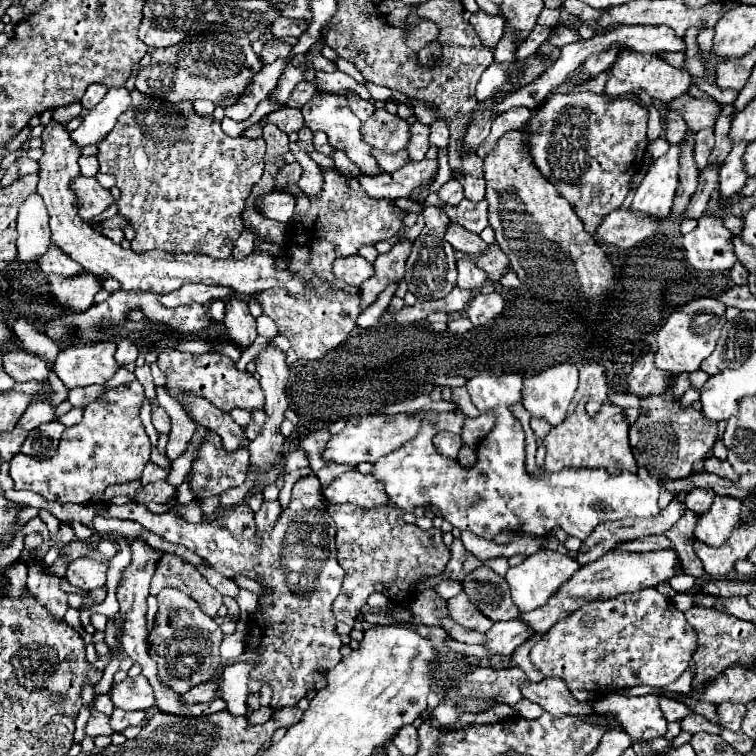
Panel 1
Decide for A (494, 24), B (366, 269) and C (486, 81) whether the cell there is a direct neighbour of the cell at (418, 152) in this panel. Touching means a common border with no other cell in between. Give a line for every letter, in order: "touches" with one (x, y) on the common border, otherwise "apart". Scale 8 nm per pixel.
A: apart
B: apart
C: apart

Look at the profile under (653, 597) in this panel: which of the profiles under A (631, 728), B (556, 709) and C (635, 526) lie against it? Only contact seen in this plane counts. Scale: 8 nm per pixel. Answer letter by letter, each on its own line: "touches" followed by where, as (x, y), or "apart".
A: touches (606, 696)
B: touches (569, 690)
C: apart

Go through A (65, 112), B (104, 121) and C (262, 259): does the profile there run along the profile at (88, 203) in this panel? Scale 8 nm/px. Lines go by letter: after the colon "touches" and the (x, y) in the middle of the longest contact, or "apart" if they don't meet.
A: apart
B: apart
C: touches (77, 199)

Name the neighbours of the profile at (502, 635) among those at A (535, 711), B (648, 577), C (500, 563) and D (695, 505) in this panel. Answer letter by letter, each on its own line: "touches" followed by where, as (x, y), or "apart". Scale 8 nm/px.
A: apart
B: touches (526, 626)
C: apart
D: apart

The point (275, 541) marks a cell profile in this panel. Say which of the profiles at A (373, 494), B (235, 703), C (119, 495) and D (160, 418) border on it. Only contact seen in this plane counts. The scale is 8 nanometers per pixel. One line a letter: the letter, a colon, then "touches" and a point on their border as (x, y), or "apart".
A: touches (322, 496)
B: touches (245, 661)
C: touches (120, 504)
D: apart

